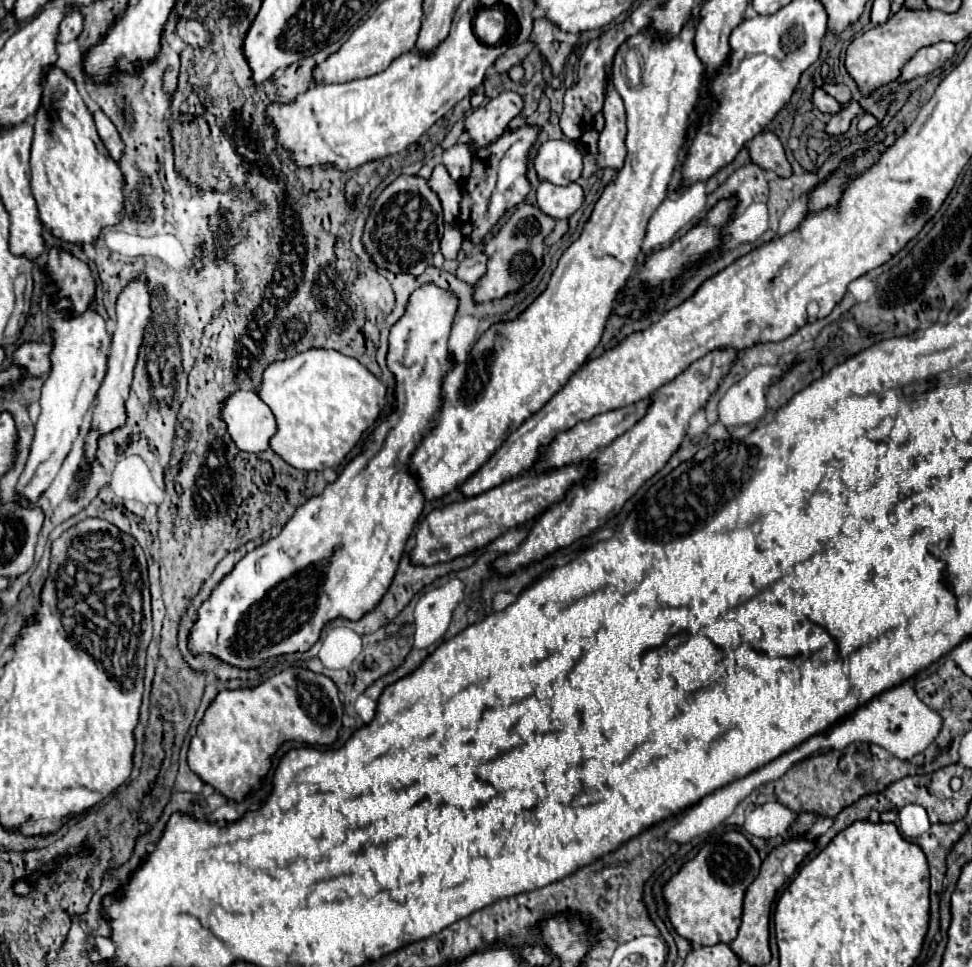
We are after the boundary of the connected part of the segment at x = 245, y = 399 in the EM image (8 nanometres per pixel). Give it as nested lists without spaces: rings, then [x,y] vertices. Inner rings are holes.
[[[242,391],[228,395],[224,399],[224,405],[220,407],[220,419],[226,423],[226,429],[236,443],[238,449],[248,453],[260,453],[270,447],[270,437],[276,433],[276,419],[272,411],[264,405],[264,401],[254,391]]]

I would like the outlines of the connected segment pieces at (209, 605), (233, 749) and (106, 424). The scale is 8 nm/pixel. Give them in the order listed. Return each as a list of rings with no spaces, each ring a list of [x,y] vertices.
[[[424,283],[410,295],[404,315],[390,327],[388,335],[386,365],[396,381],[392,413],[368,435],[362,451],[342,469],[338,479],[328,483],[324,493],[300,505],[278,537],[244,555],[234,571],[214,589],[210,599],[202,603],[188,643],[194,655],[204,651],[236,667],[260,667],[268,657],[308,651],[318,641],[324,623],[336,617],[356,621],[380,603],[424,507],[418,477],[410,473],[408,463],[424,435],[434,427],[434,415],[442,407],[442,379],[454,367],[448,337],[456,311],[458,297],[450,289]]]
[[[286,667],[264,683],[250,689],[220,691],[210,707],[206,709],[202,721],[196,727],[196,735],[190,739],[188,765],[190,769],[218,793],[232,801],[242,801],[246,793],[260,787],[260,779],[270,769],[270,757],[278,751],[284,741],[300,741],[308,745],[332,745],[342,727],[342,703],[340,693],[332,679],[312,673],[304,667]]]
[[[132,281],[118,297],[116,303],[116,331],[112,335],[112,343],[110,343],[110,353],[108,353],[108,369],[106,369],[106,377],[98,389],[98,397],[96,397],[96,405],[92,409],[92,421],[90,421],[90,431],[86,433],[84,439],[84,457],[86,461],[94,459],[96,453],[96,439],[102,433],[110,433],[116,427],[124,425],[126,413],[124,413],[124,401],[128,397],[130,391],[130,383],[132,383],[132,371],[136,365],[136,357],[138,357],[138,349],[142,345],[142,333],[146,323],[152,317],[150,311],[150,293],[148,293],[148,285],[146,281]]]

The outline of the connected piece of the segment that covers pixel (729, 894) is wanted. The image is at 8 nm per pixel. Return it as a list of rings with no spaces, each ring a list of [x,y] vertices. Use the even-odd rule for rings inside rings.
[[[728,831],[720,839],[704,845],[664,887],[674,929],[694,945],[732,943],[740,927],[744,893],[756,879],[760,863],[758,851],[738,831]]]

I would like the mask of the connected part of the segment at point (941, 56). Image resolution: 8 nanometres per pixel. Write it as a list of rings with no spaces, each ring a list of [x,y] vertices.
[[[938,42],[931,46],[924,47],[900,69],[900,77],[896,79],[898,83],[910,81],[918,75],[926,75],[934,69],[938,69],[944,61],[948,61],[954,55],[956,45],[950,42]]]

